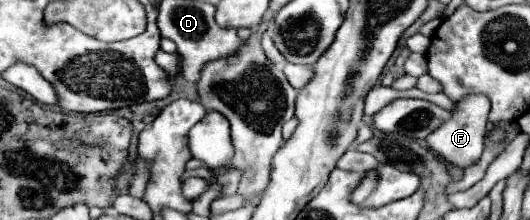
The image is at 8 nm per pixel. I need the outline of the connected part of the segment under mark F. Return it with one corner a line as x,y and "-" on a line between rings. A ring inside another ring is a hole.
466,95
460,101
454,103
454,109
450,111
450,119
444,121
438,131
434,131
434,135
426,137
426,143
430,149
434,149
436,153
440,153
448,163
458,165
458,167
468,167
472,163
478,161
482,149
484,149
484,137
486,137
486,119
488,119
488,111
490,111
490,99
486,95

